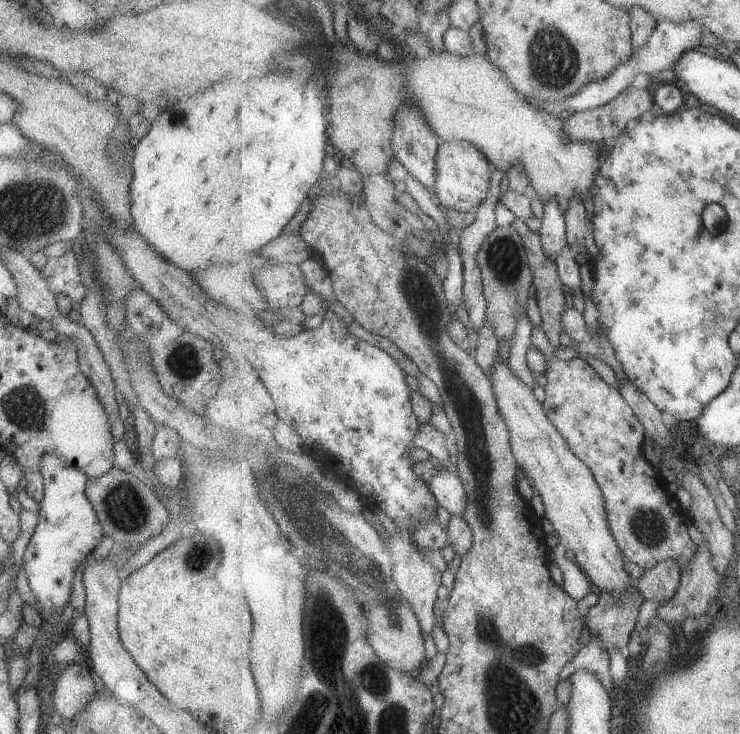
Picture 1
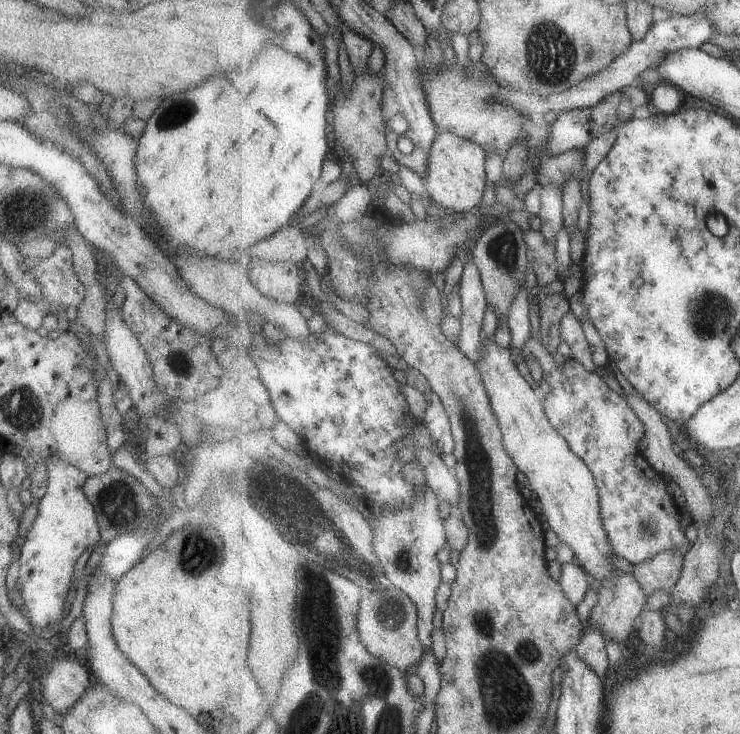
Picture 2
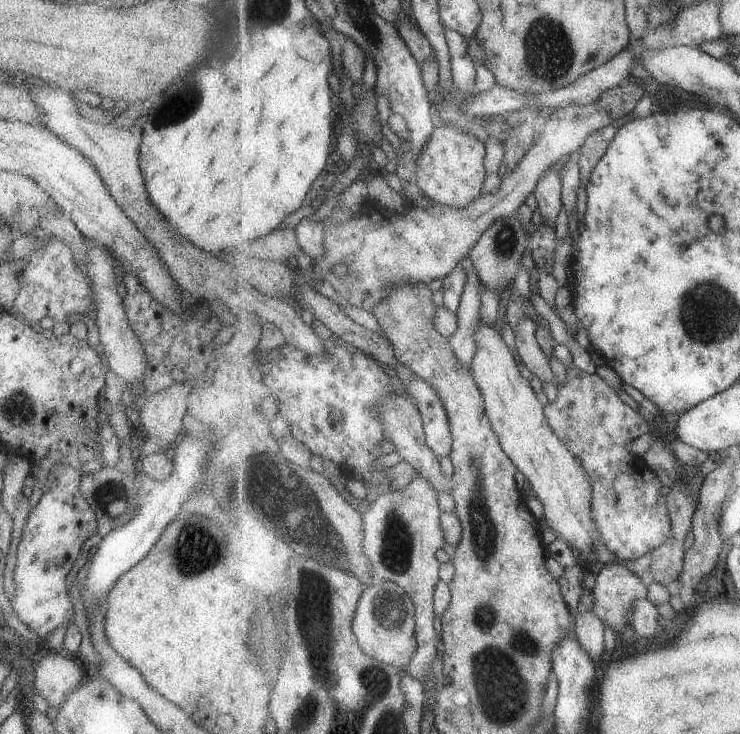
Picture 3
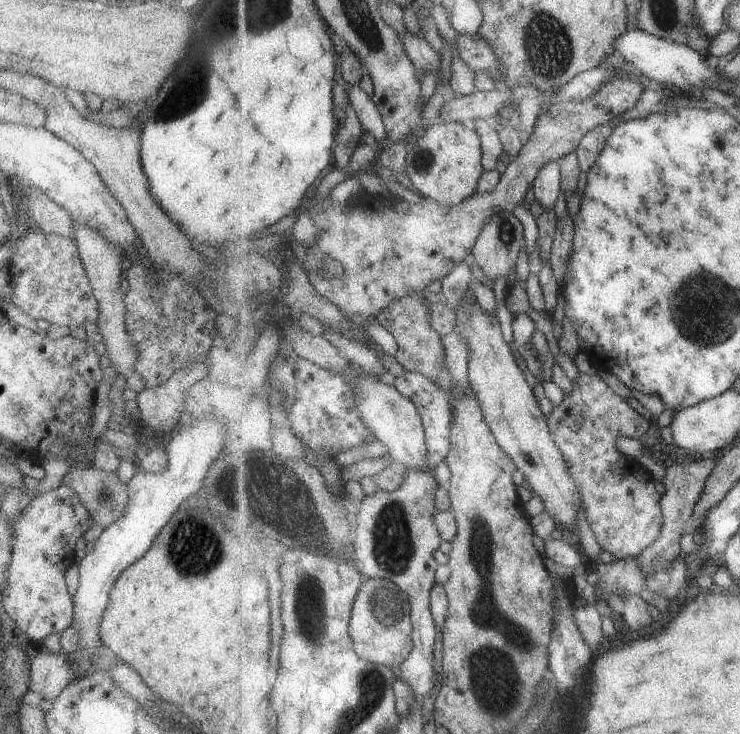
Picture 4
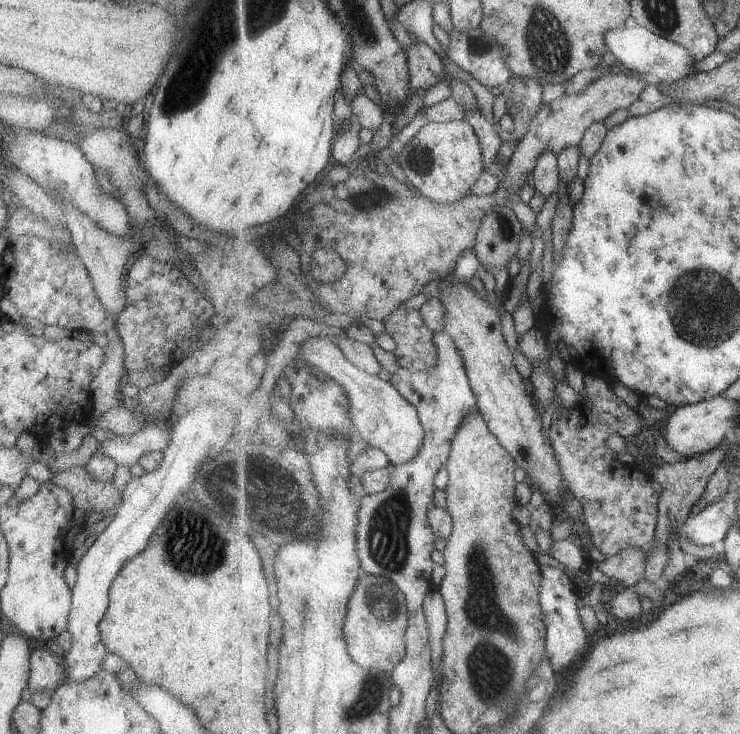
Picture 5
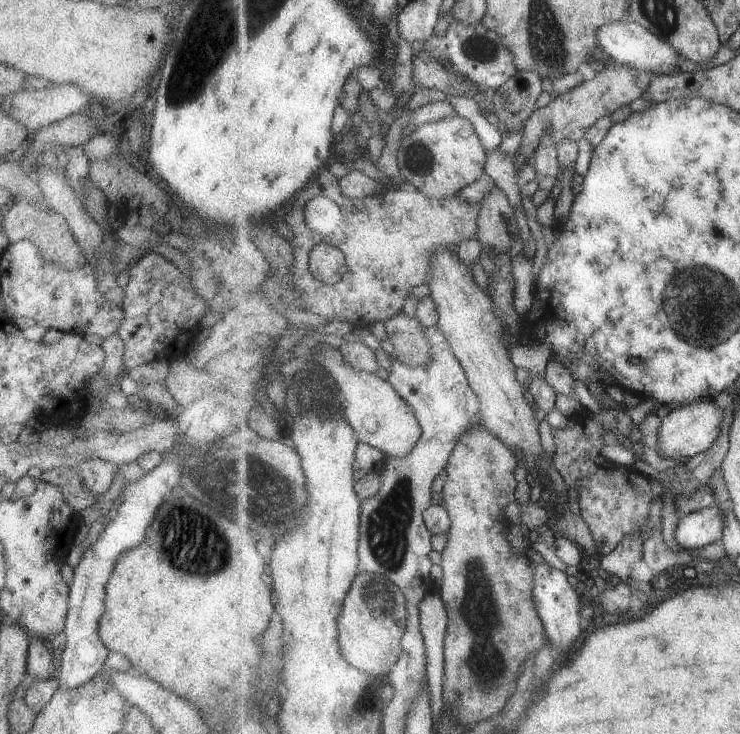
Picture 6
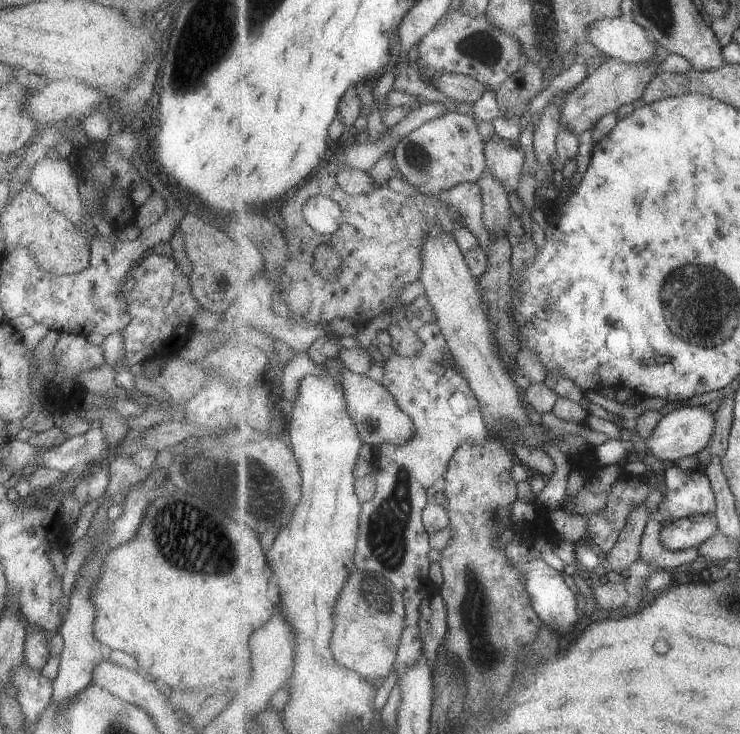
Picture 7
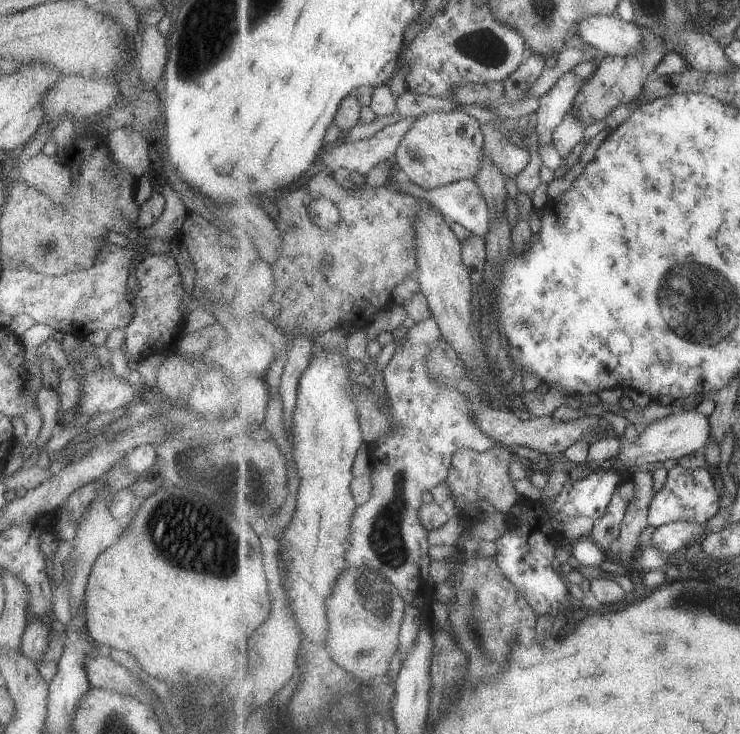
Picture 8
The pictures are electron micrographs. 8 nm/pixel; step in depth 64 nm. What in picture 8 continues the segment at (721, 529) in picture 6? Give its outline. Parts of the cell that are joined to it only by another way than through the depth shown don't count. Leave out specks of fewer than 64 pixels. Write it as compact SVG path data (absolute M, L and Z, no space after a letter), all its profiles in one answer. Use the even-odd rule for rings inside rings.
M675 522L655 530L650 544L659 552L667 555L680 554L685 546L699 540L699 535L705 532L705 525L696 523Z

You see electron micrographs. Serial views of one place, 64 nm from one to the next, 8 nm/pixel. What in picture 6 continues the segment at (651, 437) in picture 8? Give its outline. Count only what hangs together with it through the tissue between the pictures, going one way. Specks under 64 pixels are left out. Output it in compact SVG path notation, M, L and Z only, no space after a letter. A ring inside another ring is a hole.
M714 398L707 401L695 402L678 407L669 413L659 424L656 434L658 439L654 450L663 459L679 459L699 455L709 450L723 432L723 414L721 409L714 403Z

